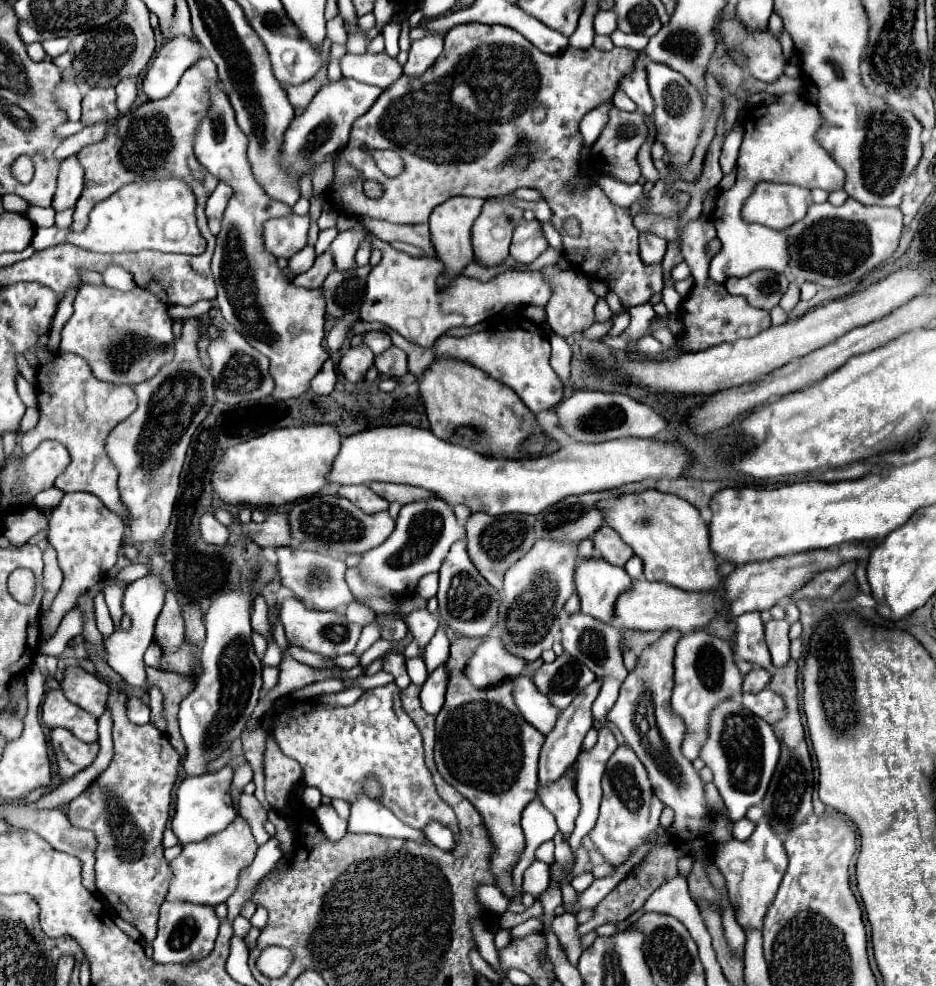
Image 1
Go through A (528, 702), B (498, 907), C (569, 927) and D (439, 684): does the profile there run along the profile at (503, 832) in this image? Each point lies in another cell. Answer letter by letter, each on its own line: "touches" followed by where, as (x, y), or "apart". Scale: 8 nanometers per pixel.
A: touches (521, 714)
B: touches (503, 892)
C: apart
D: touches (445, 689)

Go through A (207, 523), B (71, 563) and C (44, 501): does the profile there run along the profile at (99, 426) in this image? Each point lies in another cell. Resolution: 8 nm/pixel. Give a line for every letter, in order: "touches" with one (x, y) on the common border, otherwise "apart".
A: apart
B: touches (100, 500)
C: touches (59, 489)

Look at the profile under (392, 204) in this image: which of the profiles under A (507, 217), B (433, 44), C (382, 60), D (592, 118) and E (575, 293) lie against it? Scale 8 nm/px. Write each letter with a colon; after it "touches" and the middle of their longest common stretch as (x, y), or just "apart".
A: touches (498, 197)
B: touches (430, 65)
C: touches (393, 82)
D: touches (584, 115)
E: touches (582, 272)

